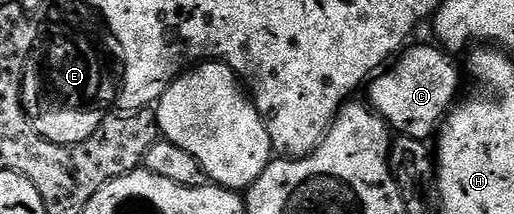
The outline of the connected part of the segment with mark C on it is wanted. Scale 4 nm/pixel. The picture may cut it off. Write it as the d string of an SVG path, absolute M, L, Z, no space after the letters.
M407 46L397 56L398 64L391 71L383 70L369 84L369 87L371 86L369 106L377 111L378 116L399 136L429 140L429 135L431 134L431 138L439 130L442 120L450 114L459 98L458 67L441 46L433 46Z

